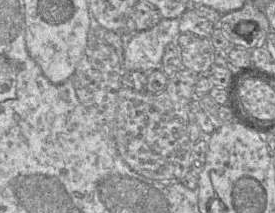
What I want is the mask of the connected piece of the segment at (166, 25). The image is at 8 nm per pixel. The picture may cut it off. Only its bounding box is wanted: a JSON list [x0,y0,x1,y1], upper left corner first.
[123,18,179,73]

